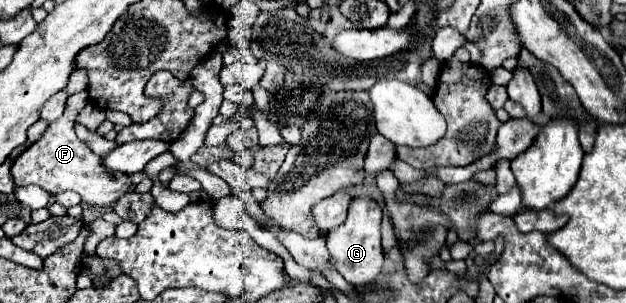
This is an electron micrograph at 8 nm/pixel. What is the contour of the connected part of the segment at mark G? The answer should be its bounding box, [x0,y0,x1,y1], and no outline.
[326,196,384,286]

